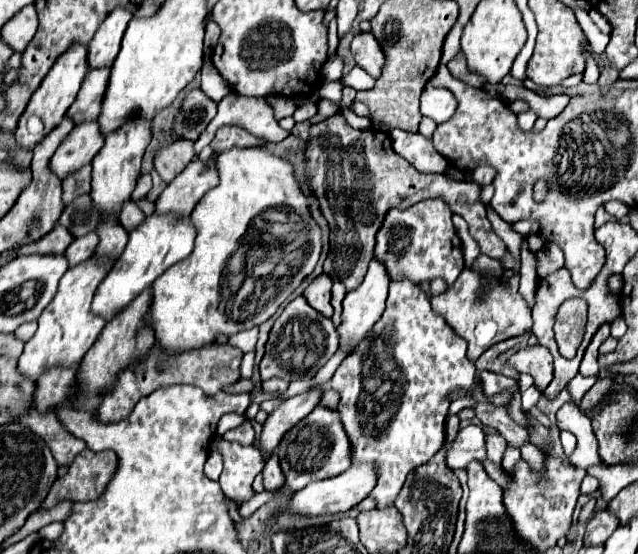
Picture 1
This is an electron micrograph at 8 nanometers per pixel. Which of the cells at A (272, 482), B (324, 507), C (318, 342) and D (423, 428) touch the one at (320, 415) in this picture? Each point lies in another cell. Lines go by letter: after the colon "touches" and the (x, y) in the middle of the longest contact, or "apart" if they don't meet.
A: touches (280, 466)
B: touches (325, 478)
C: apart
D: touches (347, 435)

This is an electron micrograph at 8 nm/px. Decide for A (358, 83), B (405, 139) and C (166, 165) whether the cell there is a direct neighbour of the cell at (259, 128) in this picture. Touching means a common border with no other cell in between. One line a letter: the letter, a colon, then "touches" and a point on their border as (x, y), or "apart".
A: apart
B: apart
C: touches (193, 148)

